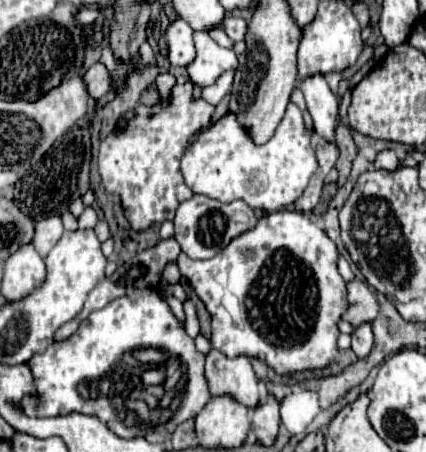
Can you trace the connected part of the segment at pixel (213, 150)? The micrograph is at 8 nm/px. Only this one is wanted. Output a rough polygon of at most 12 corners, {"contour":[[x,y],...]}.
{"contour":[[288,103],[266,145],[228,113],[182,157],[194,193],[294,205],[318,167]]}

